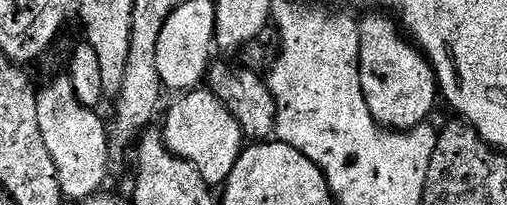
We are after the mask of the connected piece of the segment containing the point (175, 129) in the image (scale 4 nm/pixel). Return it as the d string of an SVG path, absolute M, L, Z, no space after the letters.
M195 88L183 93L170 110L170 123L166 126L166 142L170 153L190 162L201 172L206 185L221 187L238 163L244 149L242 125L224 102L209 88Z

